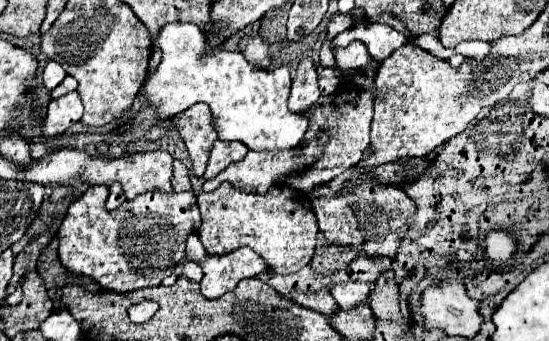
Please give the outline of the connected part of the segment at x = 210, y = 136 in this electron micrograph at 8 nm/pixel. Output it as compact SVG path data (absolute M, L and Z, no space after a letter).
M193 104L191 108L183 110L181 114L155 124L145 134L145 138L155 142L161 136L165 136L171 130L171 126L179 130L179 134L185 142L185 148L189 150L195 176L203 178L203 172L207 168L207 160L209 160L209 154L211 154L211 146L217 140L217 132L215 132L215 126L213 126L213 114L211 114L209 106Z

